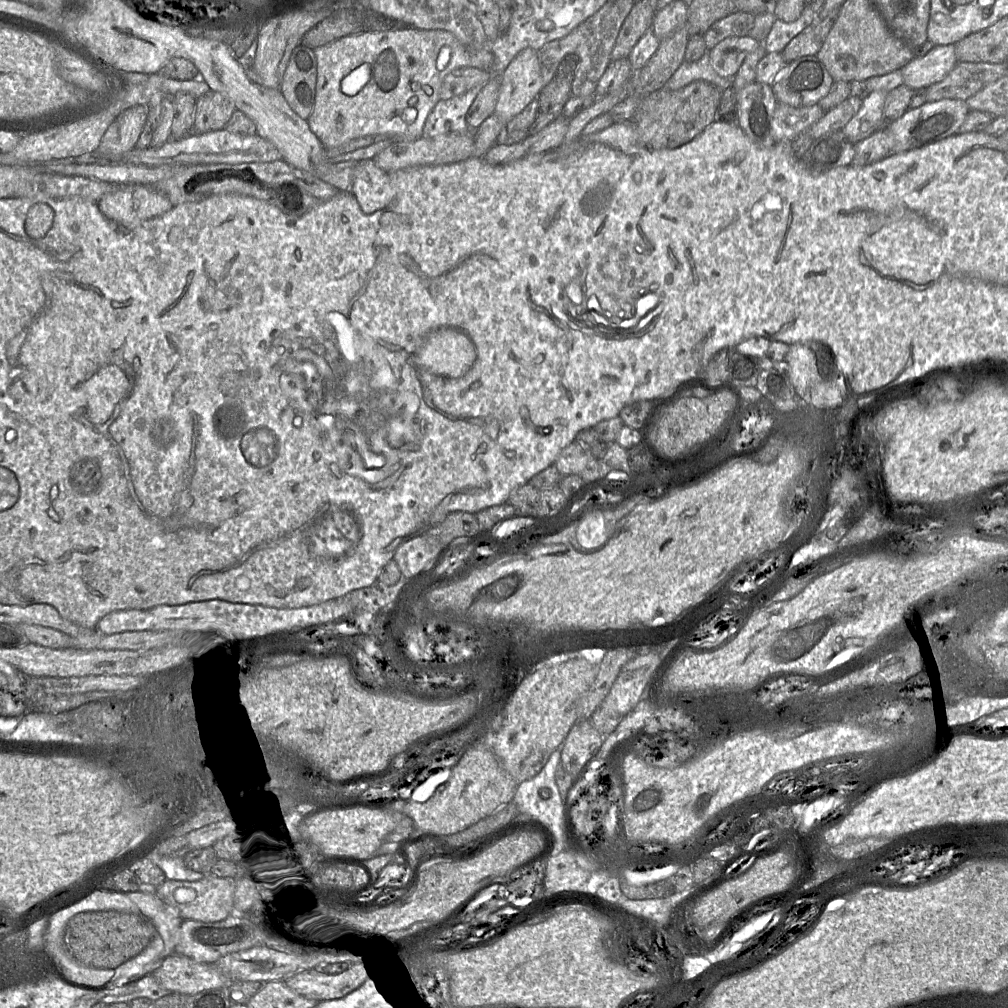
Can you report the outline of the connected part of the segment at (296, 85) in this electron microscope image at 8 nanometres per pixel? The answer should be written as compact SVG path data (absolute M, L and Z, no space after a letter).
M299 44L291 53L279 90L291 109L304 120L314 108L316 81L314 49Z

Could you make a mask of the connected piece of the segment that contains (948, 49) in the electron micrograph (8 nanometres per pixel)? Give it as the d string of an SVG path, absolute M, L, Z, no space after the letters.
M954 44L934 46L923 57L914 57L900 69L902 85L913 91L926 89L942 81L957 64Z

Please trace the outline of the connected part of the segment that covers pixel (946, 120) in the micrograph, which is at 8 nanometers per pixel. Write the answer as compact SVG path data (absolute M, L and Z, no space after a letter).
M958 99L926 102L918 108L908 109L887 128L893 136L891 154L907 152L954 135L969 113L966 101Z

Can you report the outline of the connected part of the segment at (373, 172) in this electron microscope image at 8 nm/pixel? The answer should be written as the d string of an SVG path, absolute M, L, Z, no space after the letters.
M370 159L356 163L350 191L365 214L386 208L395 198L389 173Z

